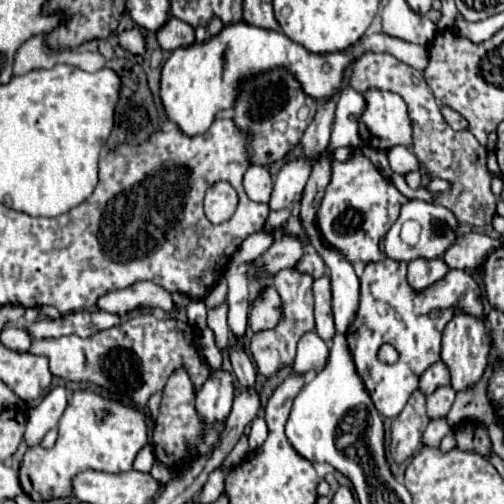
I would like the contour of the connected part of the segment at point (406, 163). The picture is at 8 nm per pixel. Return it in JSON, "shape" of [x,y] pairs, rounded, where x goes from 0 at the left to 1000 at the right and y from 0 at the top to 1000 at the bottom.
{"shape":[[[784,292],[784,296],[772,296],[768,300],[768,312],[772,312],[772,327],[784,343],[792,347],[808,347],[815,339],[831,339],[835,335],[835,323],[831,315],[812,300],[812,296],[800,296],[800,292]]]}

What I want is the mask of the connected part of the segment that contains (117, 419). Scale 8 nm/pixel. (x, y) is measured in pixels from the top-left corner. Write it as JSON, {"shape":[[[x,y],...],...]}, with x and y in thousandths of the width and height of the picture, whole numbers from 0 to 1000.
{"shape":[[[173,772],[149,776],[149,780],[141,780],[137,804],[117,835],[117,867],[113,867],[113,879],[105,883],[105,891],[85,891],[81,883],[54,891],[46,919],[42,919],[42,938],[38,938],[42,966],[65,994],[133,986],[137,966],[141,966],[141,950],[149,938],[169,935],[169,931],[188,931],[188,935],[208,935],[208,938],[256,935],[264,927],[272,899],[292,879],[296,879],[296,839],[292,839],[292,823],[280,812],[212,792],[212,788],[200,788],[200,784],[173,776]]]}

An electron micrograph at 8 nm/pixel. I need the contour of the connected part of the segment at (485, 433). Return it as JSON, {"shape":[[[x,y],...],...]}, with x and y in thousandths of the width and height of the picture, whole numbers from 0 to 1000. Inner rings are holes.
{"shape":[[[919,831],[903,847],[903,875],[915,895],[946,899],[958,911],[974,907],[974,871],[970,871],[970,851],[958,835],[946,831]]]}

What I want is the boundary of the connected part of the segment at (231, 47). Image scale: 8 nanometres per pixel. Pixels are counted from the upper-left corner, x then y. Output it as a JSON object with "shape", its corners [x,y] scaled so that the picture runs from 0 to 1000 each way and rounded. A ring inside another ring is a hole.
{"shape":[[[486,42],[470,50],[450,50],[431,73],[415,73],[411,89],[379,89],[367,97],[347,97],[331,125],[323,129],[319,149],[319,200],[331,232],[375,272],[403,268],[435,220],[458,216],[466,204],[470,169],[482,153],[498,145],[565,133],[593,153],[601,181],[613,192],[641,196],[657,192],[657,177],[673,169],[673,145],[688,129],[696,105],[661,105],[661,109],[625,109],[605,101],[597,89],[585,89],[558,62],[518,58]],[[641,125],[653,125],[653,141],[641,141]]]}

